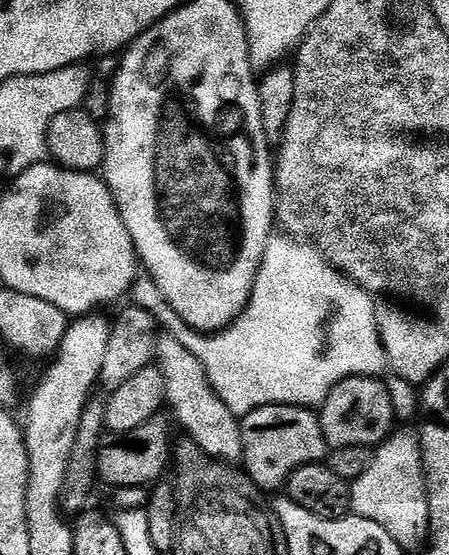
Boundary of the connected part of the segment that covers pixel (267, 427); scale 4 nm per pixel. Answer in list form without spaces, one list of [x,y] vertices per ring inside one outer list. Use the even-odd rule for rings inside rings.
[[[303,405],[258,407],[241,420],[240,430],[244,448],[242,468],[248,478],[268,495],[283,490],[290,475],[294,475],[298,467],[323,462],[330,452],[319,416],[311,408]]]

